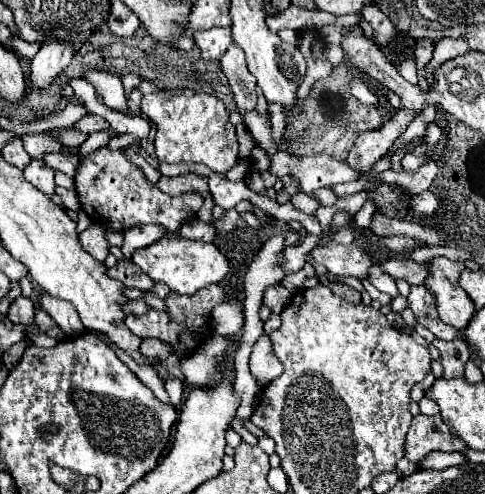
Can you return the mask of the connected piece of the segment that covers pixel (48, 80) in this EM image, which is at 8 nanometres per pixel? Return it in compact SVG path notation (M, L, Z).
M46 44L32 58L30 82L38 92L48 90L56 76L60 76L74 56L74 48L66 48L66 44Z

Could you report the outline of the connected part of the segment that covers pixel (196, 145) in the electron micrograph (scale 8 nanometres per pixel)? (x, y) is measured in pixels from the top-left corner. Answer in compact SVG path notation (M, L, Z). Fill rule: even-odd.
M188 88L160 90L144 96L140 110L158 126L154 136L154 154L160 162L198 162L206 164L220 176L238 162L236 130L220 98Z

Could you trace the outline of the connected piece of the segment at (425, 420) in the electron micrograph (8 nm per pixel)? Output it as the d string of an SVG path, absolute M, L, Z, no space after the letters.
M418 414L412 420L410 432L406 436L404 444L404 458L408 458L414 464L420 464L430 452L464 452L468 446L464 440L454 436L450 428L444 424L442 416L424 416Z

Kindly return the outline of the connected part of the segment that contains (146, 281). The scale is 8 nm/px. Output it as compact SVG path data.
M120 260L114 268L108 268L108 276L114 280L122 280L122 284L126 284L128 288L154 288L154 280L150 280L150 276L146 276L132 260Z

